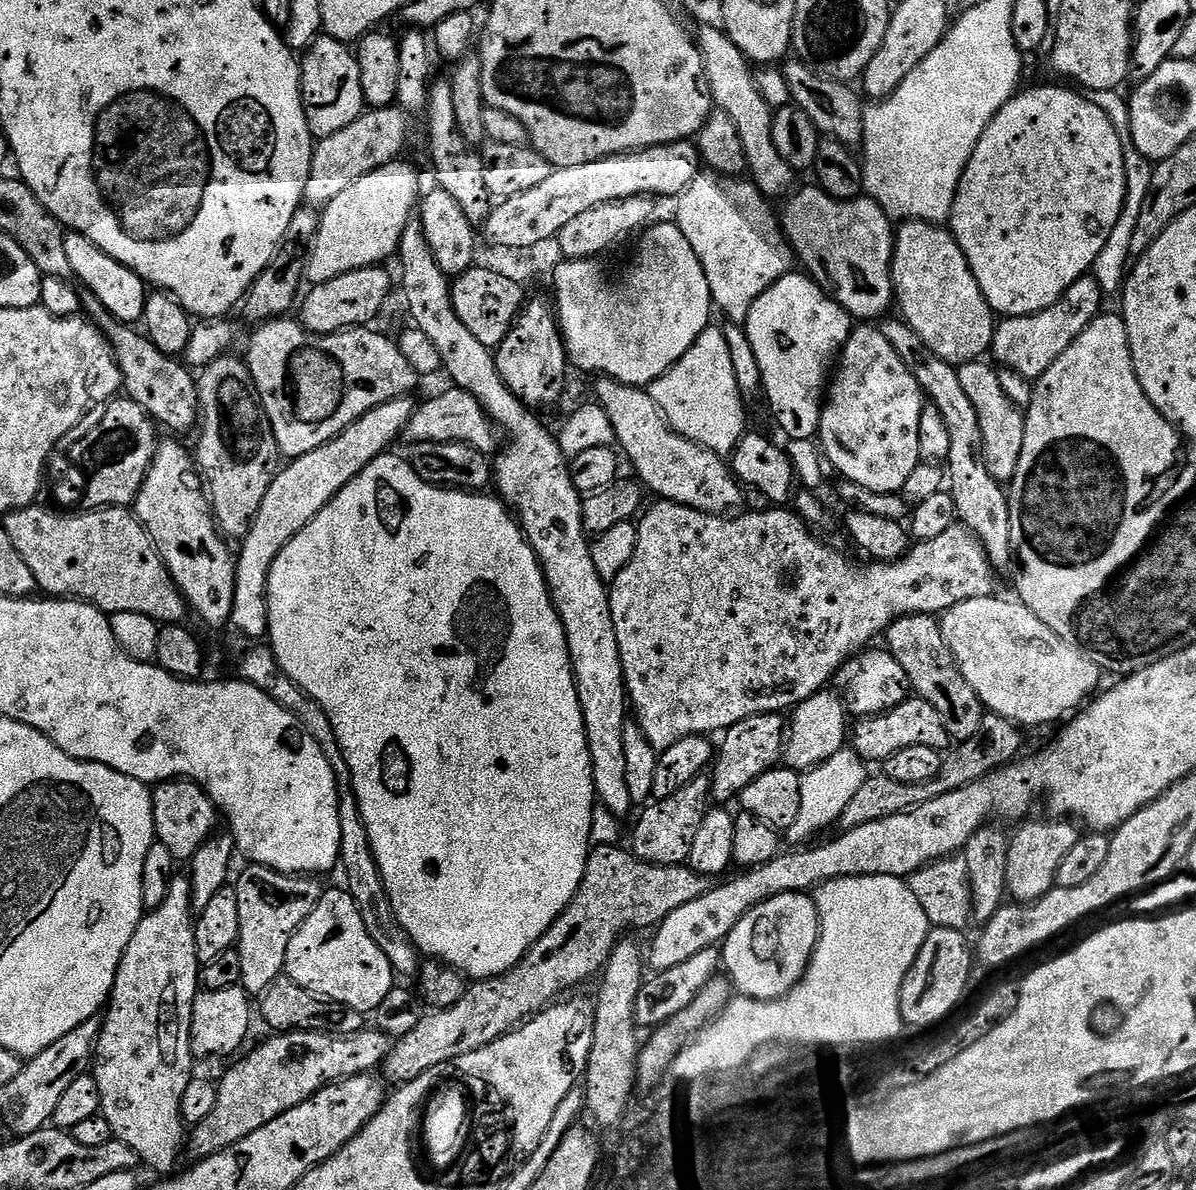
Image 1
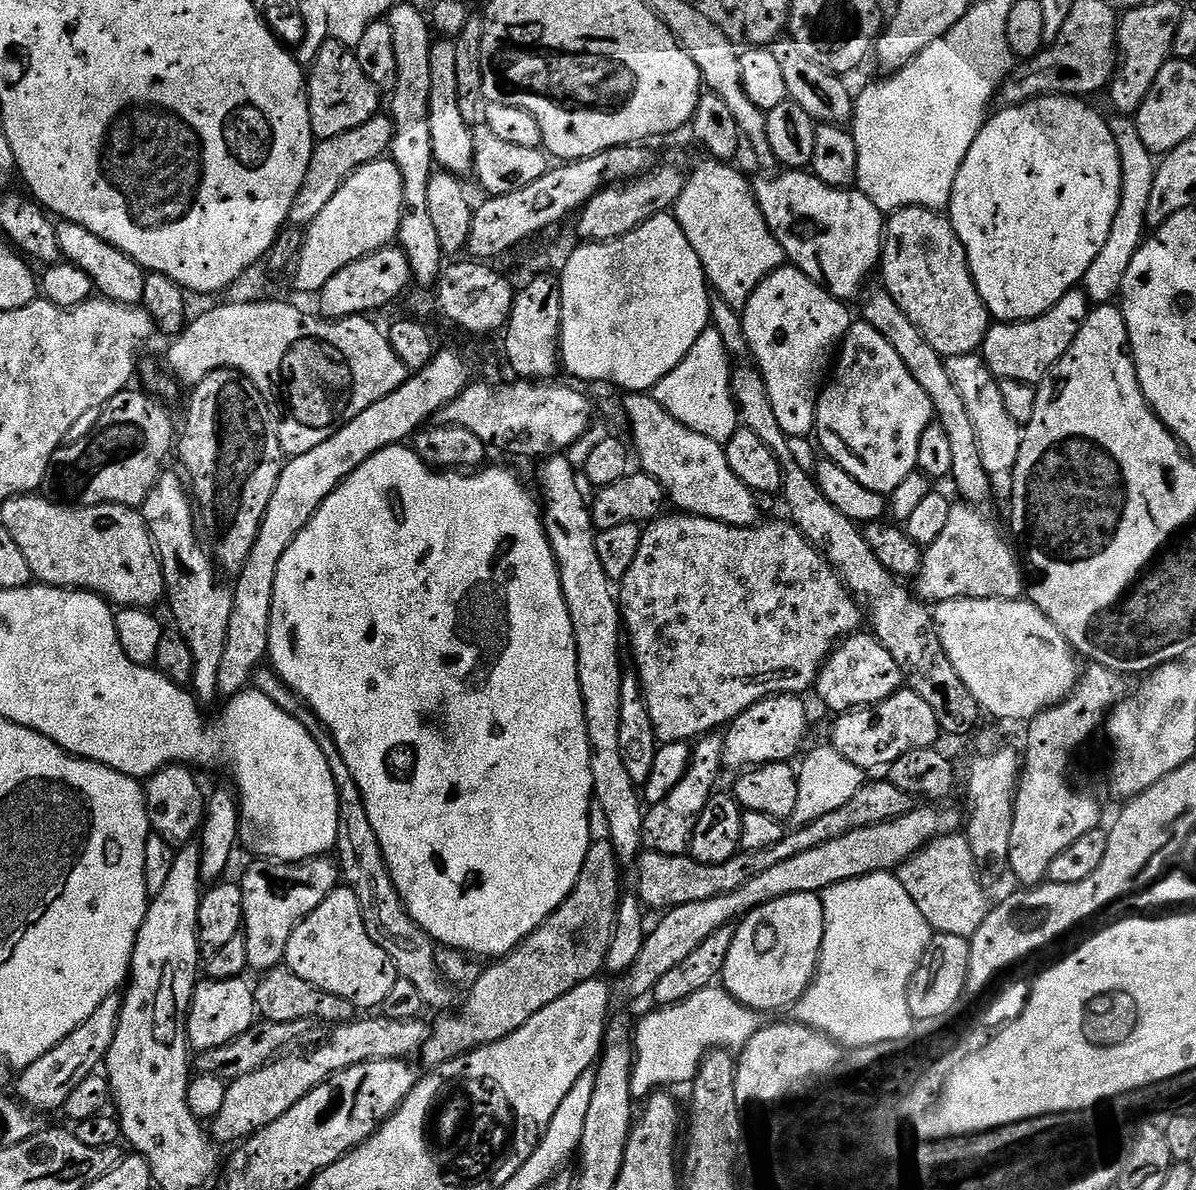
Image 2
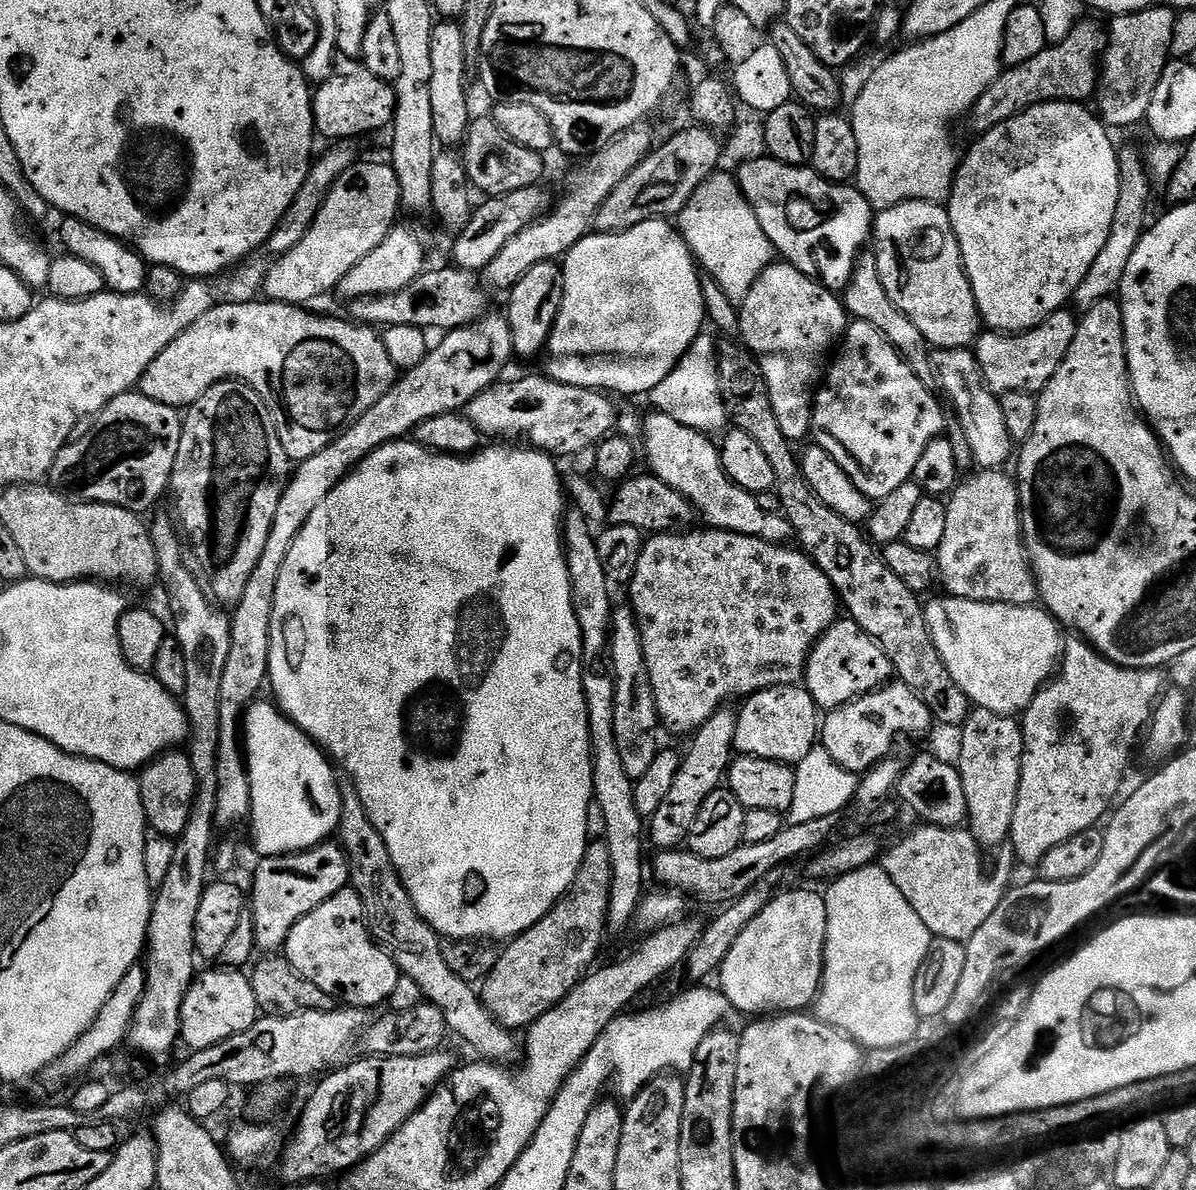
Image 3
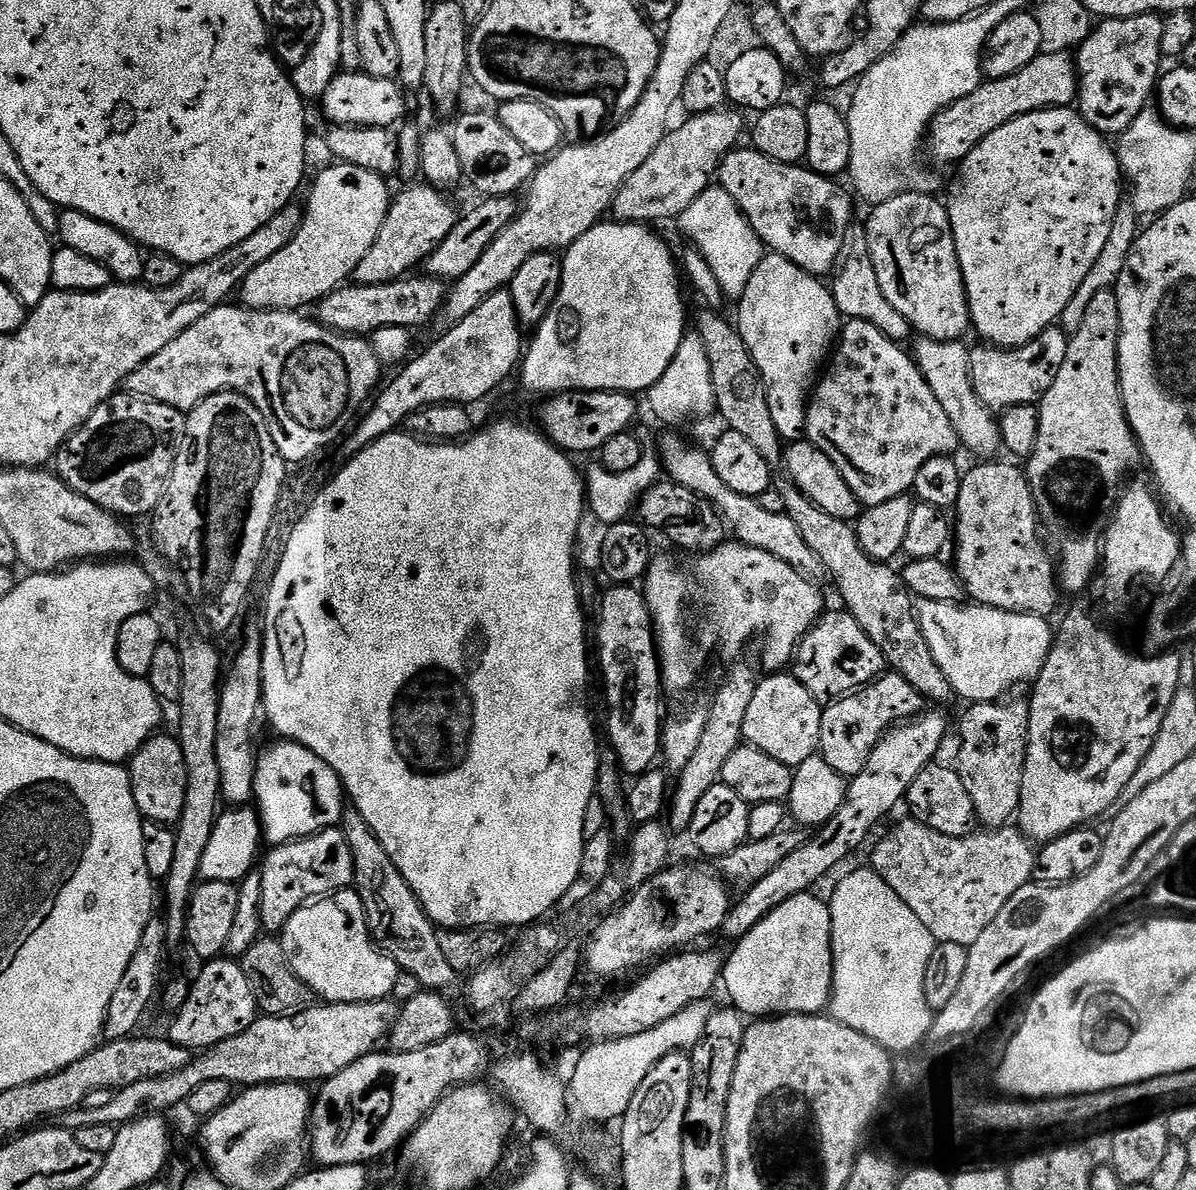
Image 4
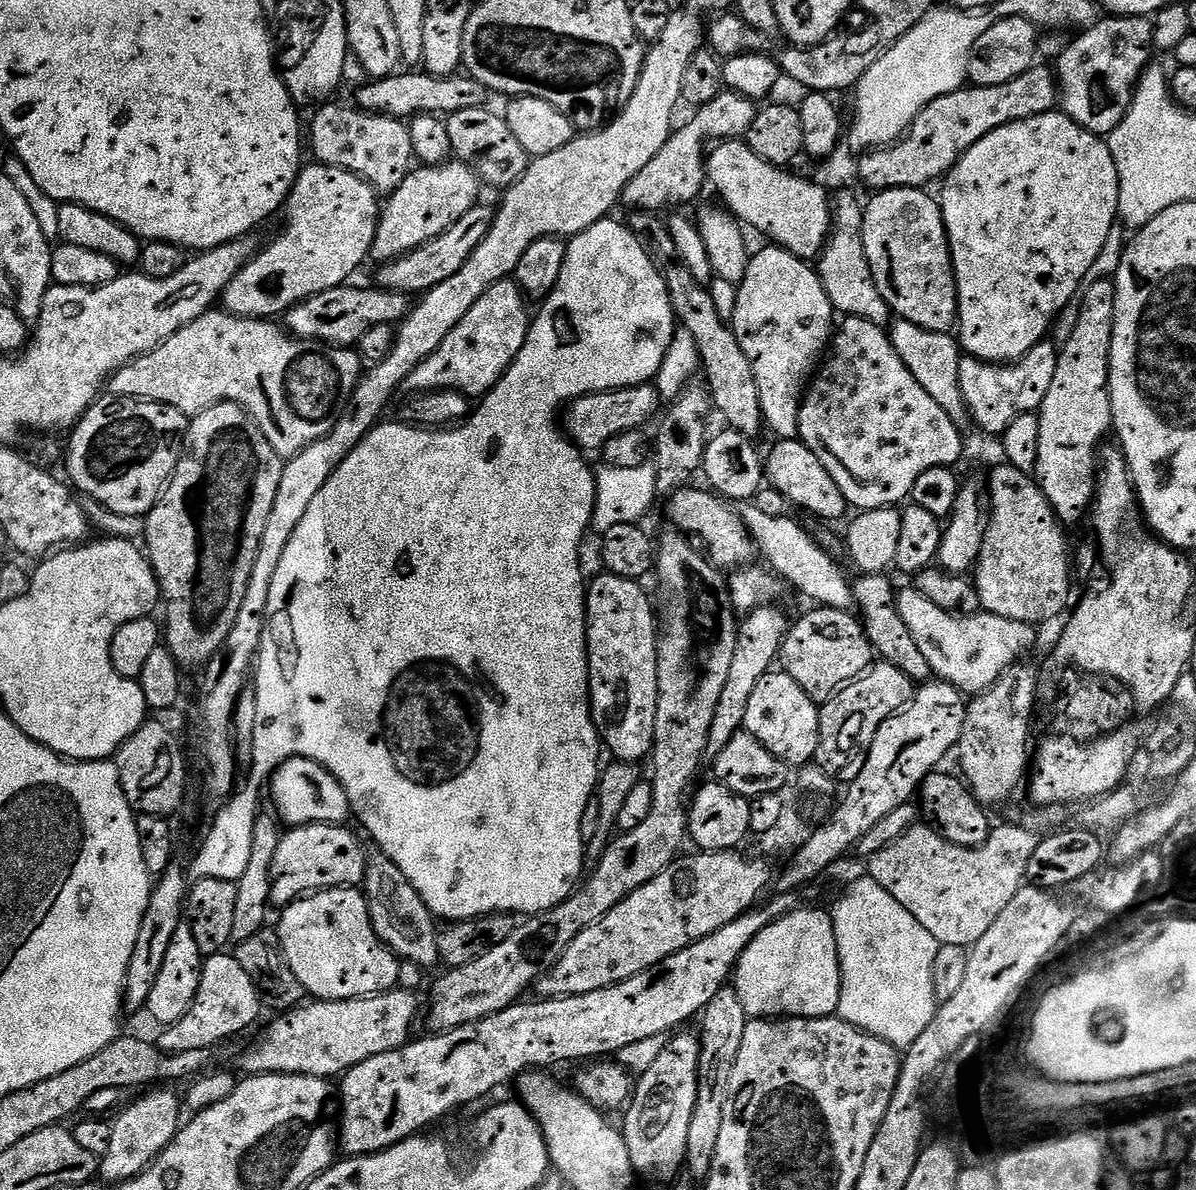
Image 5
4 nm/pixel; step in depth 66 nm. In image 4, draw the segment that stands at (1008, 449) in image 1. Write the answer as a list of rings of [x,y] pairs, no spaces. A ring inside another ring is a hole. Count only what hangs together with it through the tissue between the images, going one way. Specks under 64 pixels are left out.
[[[927,338],[917,339],[915,344],[914,359],[918,370],[926,378],[930,390],[934,390],[934,398],[942,402],[942,410],[946,410],[946,418],[950,418],[950,426],[954,426],[961,445],[965,449],[968,447],[976,458],[995,457],[1002,448],[1000,421],[992,409],[987,408],[980,401],[974,390],[970,378],[969,345],[958,340],[929,340]]]

